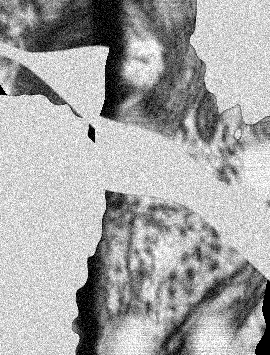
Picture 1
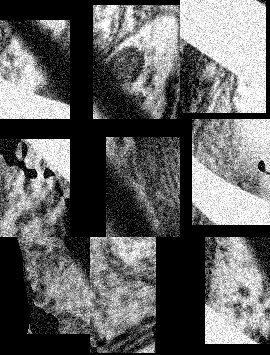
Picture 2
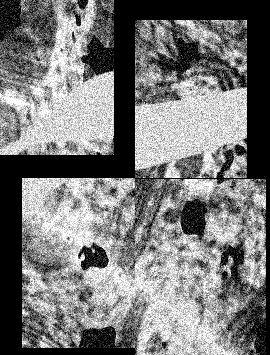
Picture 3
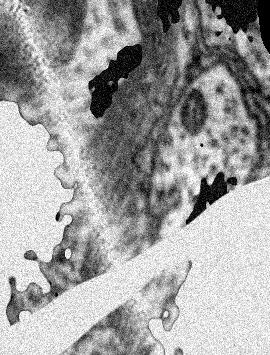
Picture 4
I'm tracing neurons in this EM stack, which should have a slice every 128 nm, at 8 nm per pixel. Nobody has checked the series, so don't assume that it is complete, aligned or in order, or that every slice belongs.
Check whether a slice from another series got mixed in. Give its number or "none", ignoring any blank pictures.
none

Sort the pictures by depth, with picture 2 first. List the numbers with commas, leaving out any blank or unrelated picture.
2, 1, 4, 3

